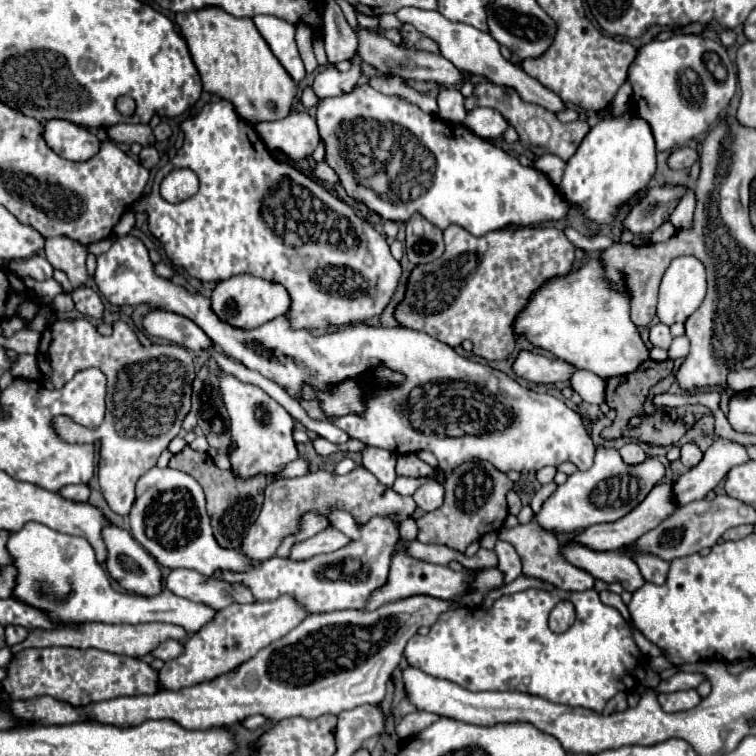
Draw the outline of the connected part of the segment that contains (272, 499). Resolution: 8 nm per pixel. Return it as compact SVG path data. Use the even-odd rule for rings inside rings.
M359 466L349 474L335 476L327 470L309 472L299 478L279 478L265 488L265 502L261 508L259 518L249 528L245 542L241 546L243 554L251 560L265 560L275 554L281 546L283 538L297 534L301 528L301 518L307 512L317 512L323 518L329 518L331 510L345 510L349 512L357 524L369 522L373 516L391 518L393 522L401 522L417 510L417 504L411 496L401 496L393 490L387 490L367 468Z

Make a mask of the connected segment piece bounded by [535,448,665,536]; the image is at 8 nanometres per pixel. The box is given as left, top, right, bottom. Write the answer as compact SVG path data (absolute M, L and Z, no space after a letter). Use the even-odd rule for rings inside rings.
M597 448L595 464L587 472L571 474L563 486L557 486L557 490L543 502L541 512L535 518L545 530L557 536L601 522L615 522L643 502L645 494L649 494L663 474L665 466L655 458L647 458L641 466L625 466L617 450Z

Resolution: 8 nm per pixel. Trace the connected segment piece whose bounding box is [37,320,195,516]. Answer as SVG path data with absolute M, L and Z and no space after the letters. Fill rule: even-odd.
M59 320L43 330L41 346L39 346L39 368L47 374L55 388L61 388L65 382L73 378L74 373L82 369L95 366L105 372L107 376L107 414L103 424L97 428L97 436L101 438L101 460L99 460L99 486L103 498L107 500L109 508L119 514L127 516L135 502L135 482L157 464L159 454L167 448L167 444L179 434L181 422L191 408L191 384L193 382L193 358L183 346L155 346L149 348L141 346L133 330L125 322L115 322L113 334L103 336L97 332L97 326L89 320ZM43 352L47 352L49 362L43 364Z

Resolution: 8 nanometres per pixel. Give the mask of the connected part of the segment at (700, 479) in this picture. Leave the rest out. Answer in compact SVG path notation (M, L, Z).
M715 438L713 446L705 452L703 460L673 482L673 500L679 506L685 506L693 500L705 498L707 492L713 490L733 466L745 462L747 462L747 452L741 444Z

